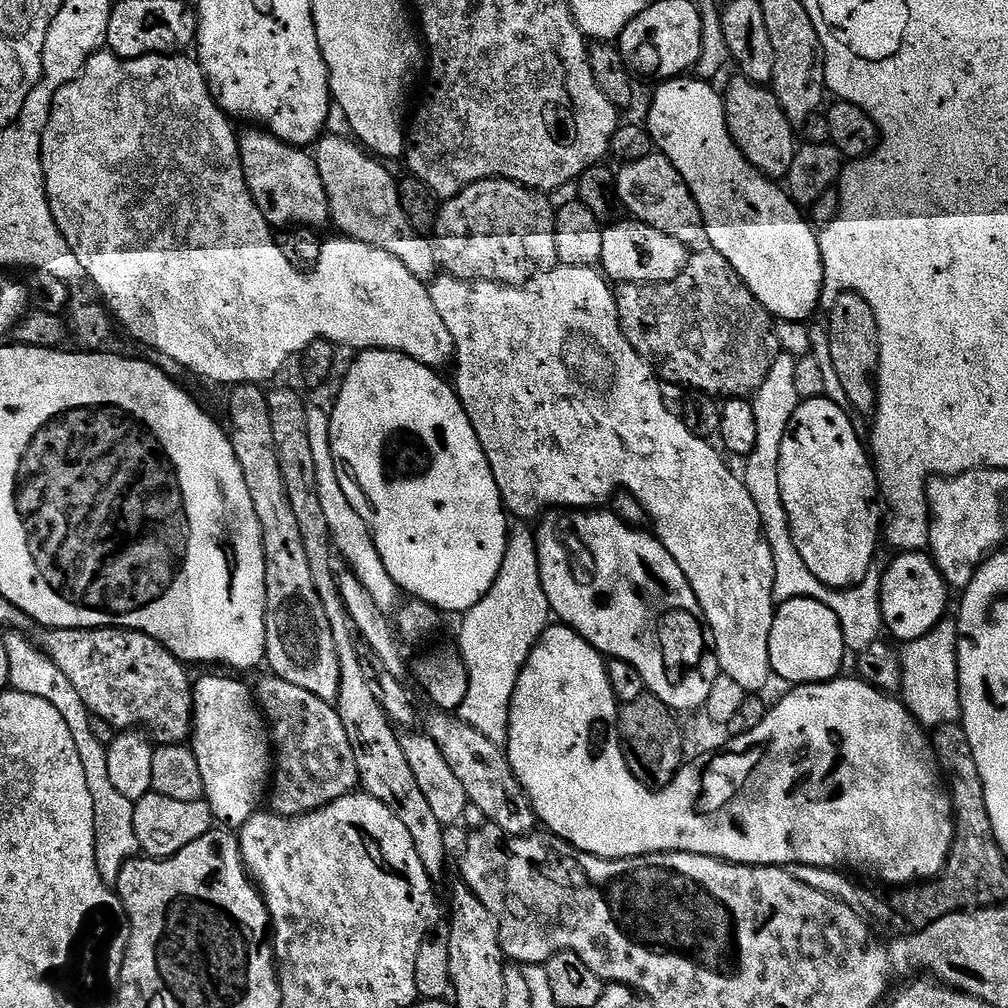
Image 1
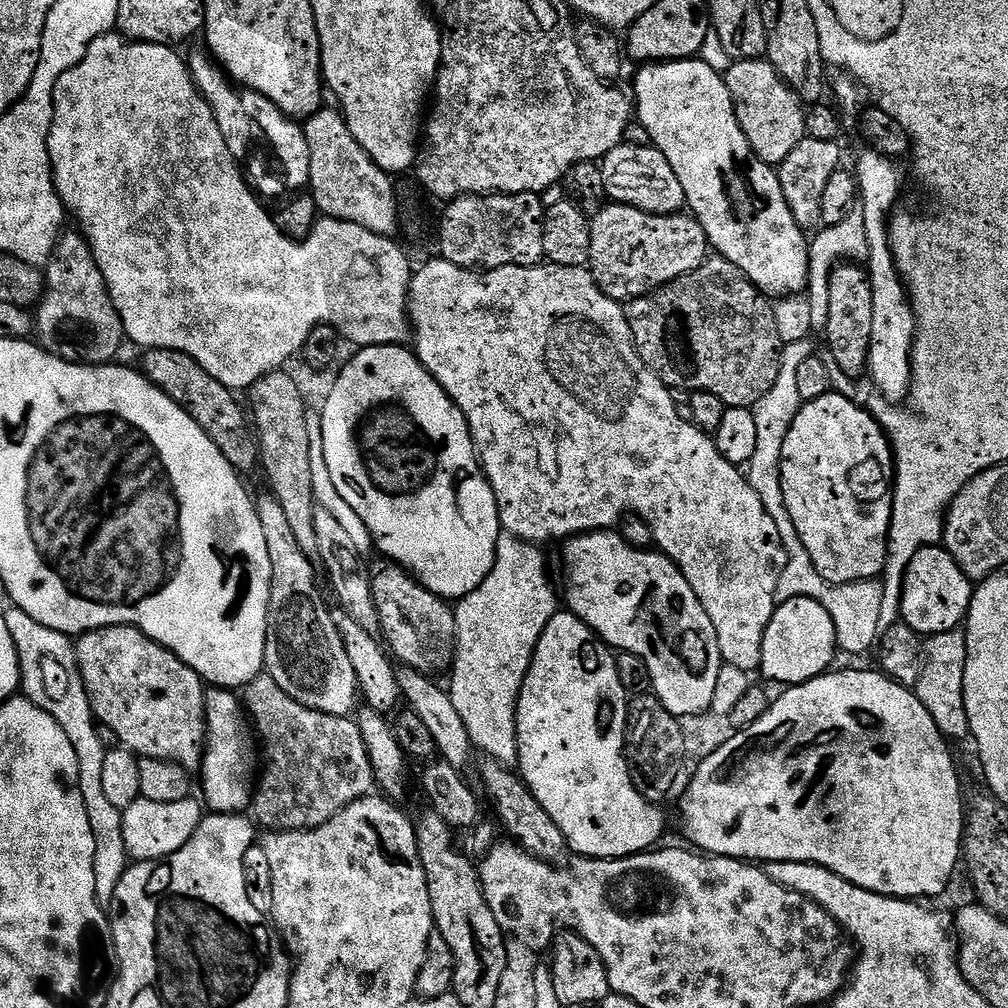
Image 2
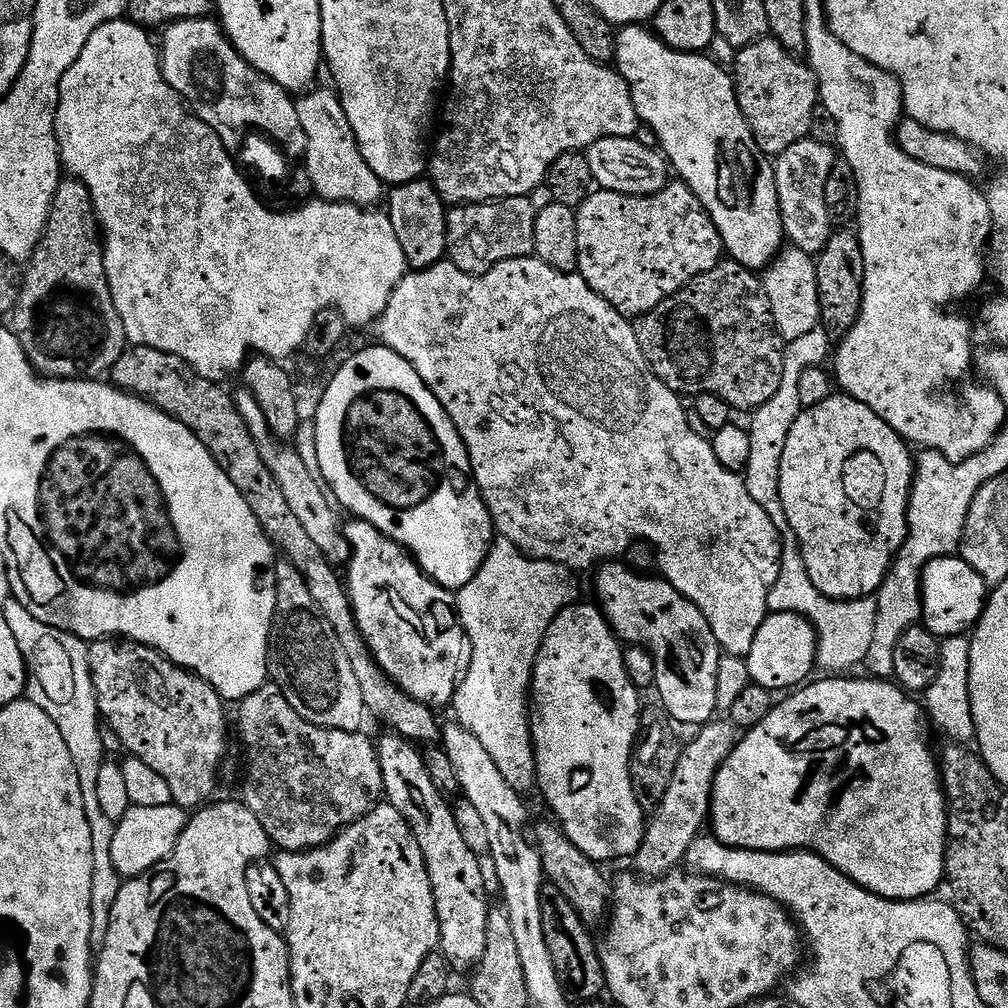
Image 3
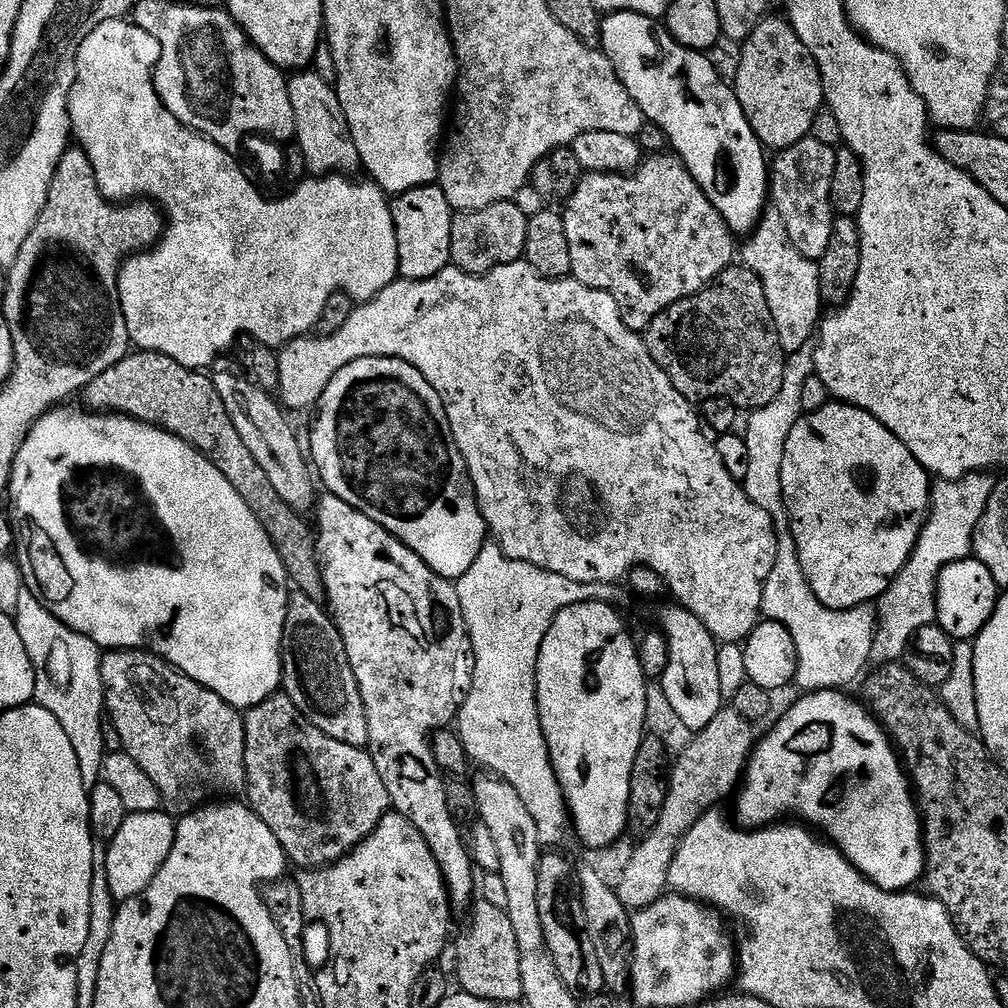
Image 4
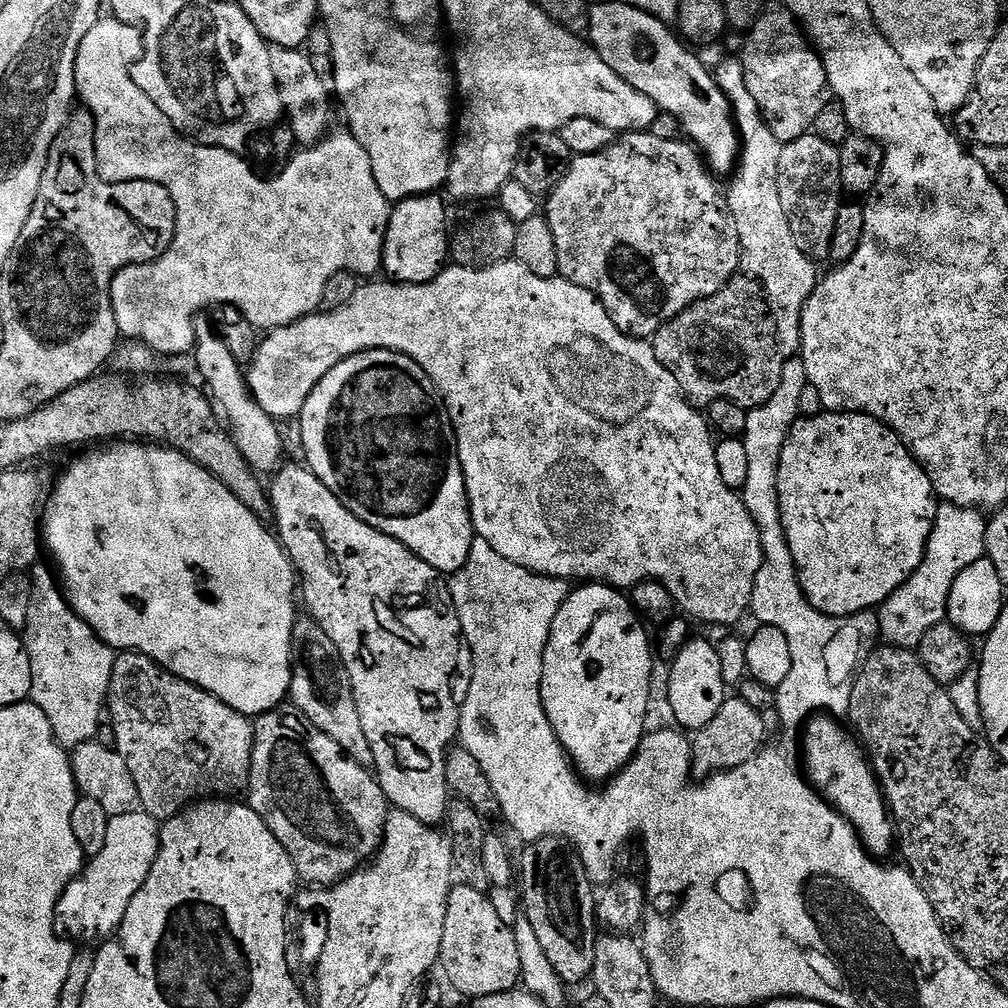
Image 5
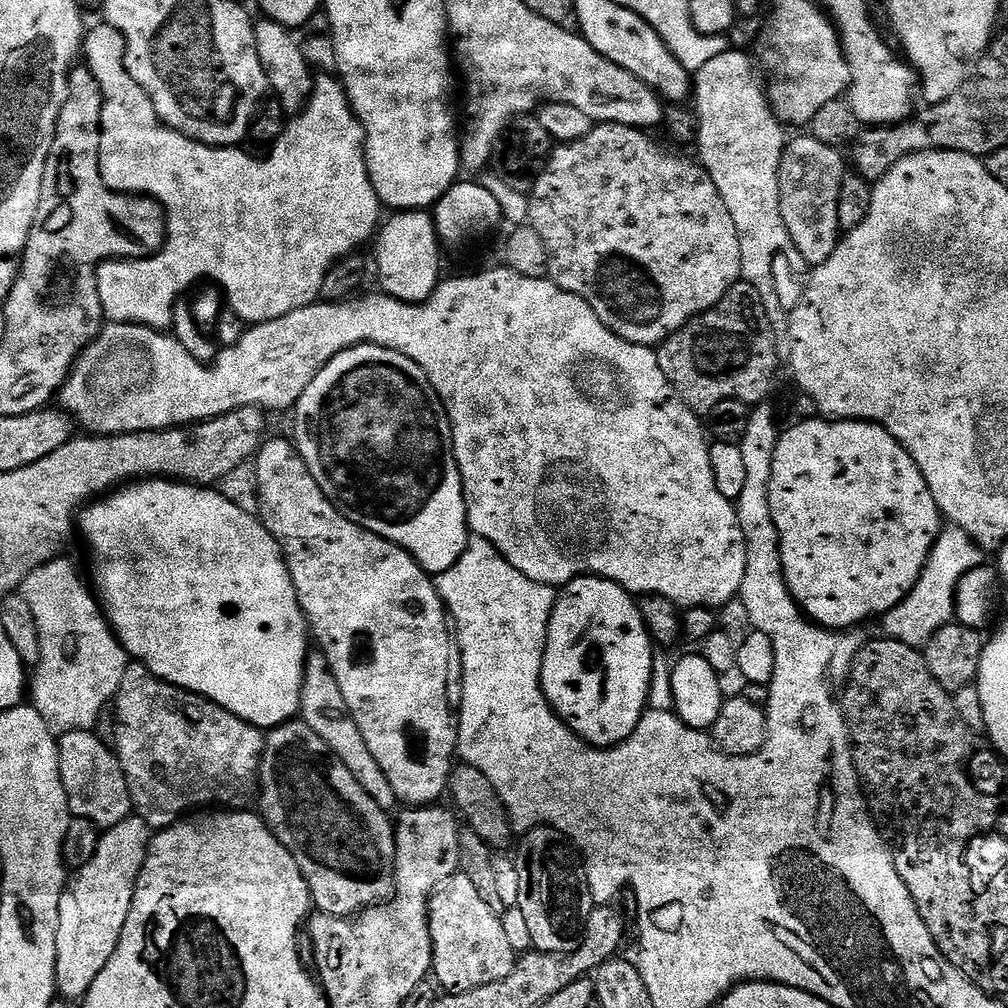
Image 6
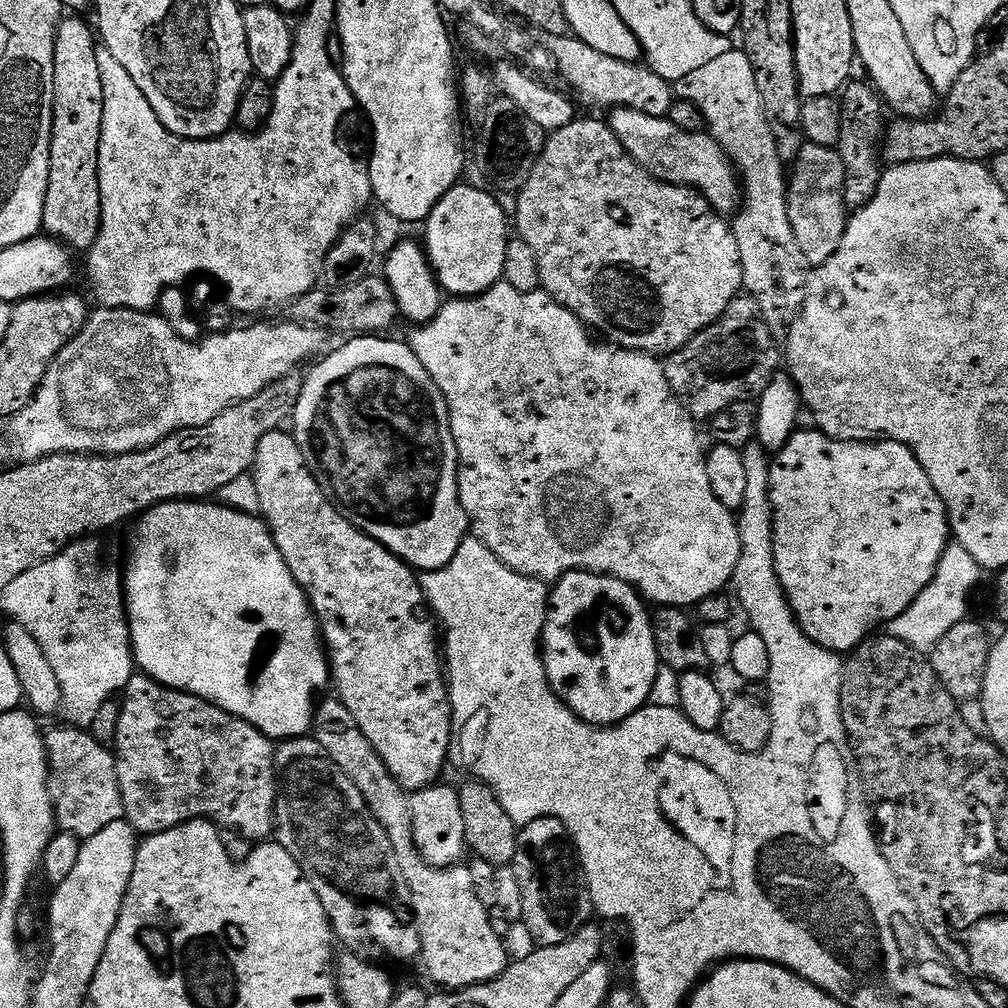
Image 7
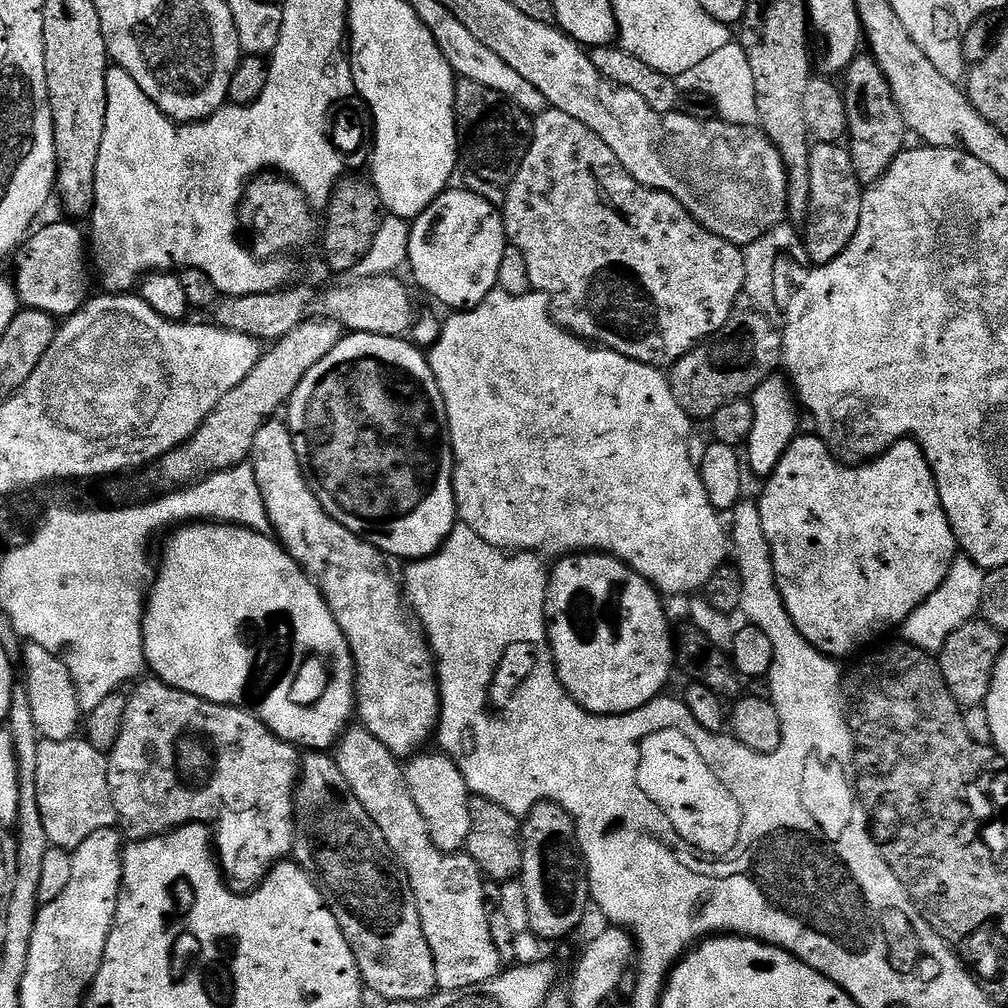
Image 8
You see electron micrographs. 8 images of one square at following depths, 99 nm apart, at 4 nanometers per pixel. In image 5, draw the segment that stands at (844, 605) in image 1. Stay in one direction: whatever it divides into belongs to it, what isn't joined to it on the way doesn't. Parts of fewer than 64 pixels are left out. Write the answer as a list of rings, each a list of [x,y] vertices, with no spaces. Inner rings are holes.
[[[785,359],[778,390],[770,394],[765,404],[749,411],[742,437],[746,446],[746,486],[742,489],[742,499],[746,510],[750,510],[750,518],[754,518],[758,526],[764,551],[764,564],[754,578],[750,612],[760,619],[761,625],[782,630],[786,642],[790,642],[790,674],[786,674],[786,682],[776,689],[774,712],[780,715],[782,727],[797,729],[817,714],[828,713],[840,718],[847,713],[852,681],[881,639],[880,618],[875,611],[858,612],[854,616],[827,616],[807,600],[800,589],[796,563],[786,542],[778,502],[778,462],[782,462],[782,450],[790,430],[801,419],[799,398],[808,384],[804,361]]]

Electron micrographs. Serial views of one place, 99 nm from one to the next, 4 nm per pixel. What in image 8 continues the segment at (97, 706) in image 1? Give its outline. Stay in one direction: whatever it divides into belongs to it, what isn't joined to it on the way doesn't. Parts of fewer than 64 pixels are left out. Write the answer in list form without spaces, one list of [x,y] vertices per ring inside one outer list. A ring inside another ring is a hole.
[[[155,678],[143,680],[141,679],[131,689],[133,692],[130,692],[128,696],[126,718],[122,722],[122,734],[108,756],[110,798],[114,802],[119,827],[129,841],[135,842],[137,840],[146,840],[149,836],[163,836],[164,833],[171,832],[173,828],[180,828],[185,822],[200,822],[208,818],[204,816],[218,816],[218,828],[214,830],[218,862],[225,877],[225,883],[231,891],[244,895],[255,889],[268,876],[273,866],[281,863],[291,853],[294,839],[294,817],[296,814],[294,797],[300,778],[301,753],[293,745],[287,744],[284,740],[279,740],[247,708],[233,708],[230,704],[211,704],[208,700],[198,698],[194,694],[186,694],[185,692],[179,692],[176,688],[171,688],[163,680]]]

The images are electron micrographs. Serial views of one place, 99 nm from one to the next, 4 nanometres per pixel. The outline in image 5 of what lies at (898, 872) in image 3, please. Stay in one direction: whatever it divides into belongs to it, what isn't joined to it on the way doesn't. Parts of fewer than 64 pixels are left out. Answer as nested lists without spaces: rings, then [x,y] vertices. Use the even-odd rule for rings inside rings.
[[[817,714],[807,721],[803,729],[802,768],[808,783],[852,823],[852,829],[860,835],[865,849],[877,858],[884,858],[894,848],[894,825],[888,801],[857,737],[840,723],[828,714]]]

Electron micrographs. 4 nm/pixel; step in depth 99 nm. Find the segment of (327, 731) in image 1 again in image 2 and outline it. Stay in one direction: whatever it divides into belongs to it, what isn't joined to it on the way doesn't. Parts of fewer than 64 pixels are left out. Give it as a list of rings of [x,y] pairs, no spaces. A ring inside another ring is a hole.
[[[267,674],[255,676],[244,687],[242,703],[262,749],[262,771],[250,809],[251,819],[261,829],[307,832],[330,822],[334,814],[376,788],[370,754],[355,719],[322,714],[302,706],[302,702],[294,702]]]

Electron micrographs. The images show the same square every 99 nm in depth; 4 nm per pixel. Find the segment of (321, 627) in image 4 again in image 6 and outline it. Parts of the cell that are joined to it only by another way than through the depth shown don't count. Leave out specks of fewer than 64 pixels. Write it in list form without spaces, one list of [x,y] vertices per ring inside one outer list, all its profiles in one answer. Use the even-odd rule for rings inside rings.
[[[312,650],[308,653],[308,661],[304,664],[304,685],[300,691],[300,711],[305,724],[334,750],[334,754],[354,774],[358,786],[378,802],[378,806],[385,810],[392,810],[397,807],[398,801],[394,794],[394,786],[390,786],[390,778],[382,774],[382,766],[378,766],[378,761],[374,754],[370,754],[370,746],[366,746],[366,738],[362,738],[362,730],[358,730],[358,722],[350,714],[346,706],[346,698],[342,698],[342,686],[338,684],[338,678],[334,678],[331,666],[328,665],[328,657],[319,650]]]

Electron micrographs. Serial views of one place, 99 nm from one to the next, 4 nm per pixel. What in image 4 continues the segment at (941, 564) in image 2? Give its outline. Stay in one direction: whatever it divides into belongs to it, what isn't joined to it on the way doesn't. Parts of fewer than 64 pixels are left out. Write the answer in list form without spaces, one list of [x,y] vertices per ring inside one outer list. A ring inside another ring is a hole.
[[[971,556],[951,563],[942,570],[936,587],[936,621],[948,636],[958,642],[975,639],[996,608],[1000,589],[990,570]]]

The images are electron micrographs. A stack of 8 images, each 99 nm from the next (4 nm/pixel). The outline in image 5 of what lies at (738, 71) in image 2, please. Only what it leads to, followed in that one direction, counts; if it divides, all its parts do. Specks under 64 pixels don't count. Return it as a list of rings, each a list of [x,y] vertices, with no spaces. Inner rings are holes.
[[[782,2],[769,3],[763,14],[757,18],[752,28],[747,29],[744,40],[744,53],[738,56],[742,70],[746,74],[746,90],[758,102],[758,110],[762,110],[762,118],[766,126],[778,138],[782,145],[794,142],[798,138],[809,135],[814,126],[814,118],[827,105],[833,103],[832,87],[826,78],[826,66],[819,52],[812,47],[799,20]]]

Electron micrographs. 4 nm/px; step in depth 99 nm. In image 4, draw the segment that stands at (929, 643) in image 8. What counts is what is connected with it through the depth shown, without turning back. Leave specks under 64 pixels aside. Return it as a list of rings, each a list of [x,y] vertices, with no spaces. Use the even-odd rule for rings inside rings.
[[[975,472],[963,480],[937,479],[932,484],[928,519],[920,532],[918,542],[902,570],[880,595],[876,617],[876,637],[872,647],[873,665],[895,664],[905,659],[908,647],[916,639],[922,626],[936,621],[936,587],[946,566],[972,556],[972,539],[982,510],[990,502],[997,477],[986,472]]]

